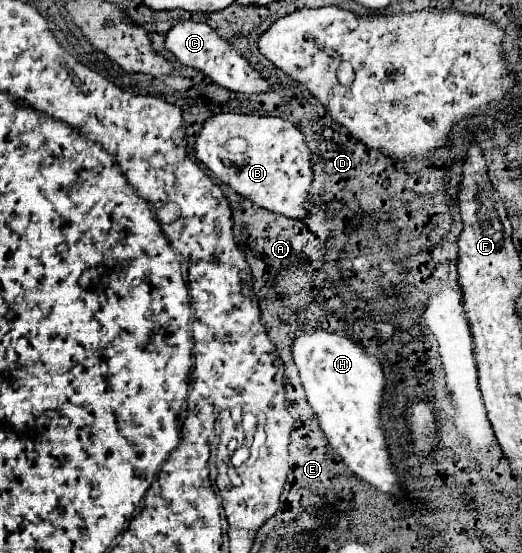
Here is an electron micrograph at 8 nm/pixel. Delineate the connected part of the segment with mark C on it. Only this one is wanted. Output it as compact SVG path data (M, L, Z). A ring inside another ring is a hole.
M177 22L165 38L167 50L185 66L197 68L205 72L215 84L233 90L233 92L243 92L243 94L253 94L253 92L267 92L271 90L271 84L249 64L249 60L239 54L239 50L233 48L229 40L219 36L211 26L205 22Z

